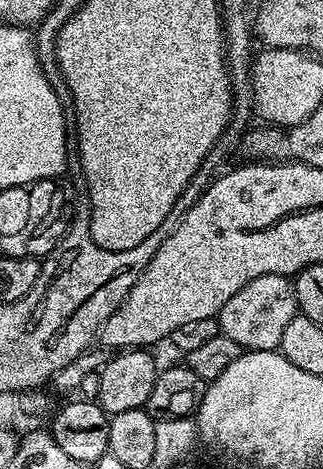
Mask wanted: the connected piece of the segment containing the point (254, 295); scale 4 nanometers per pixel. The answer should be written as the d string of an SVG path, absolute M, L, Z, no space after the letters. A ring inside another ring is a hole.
M260 276L239 294L227 298L215 319L219 325L220 335L231 338L241 349L250 352L272 352L280 349L283 330L291 323L291 318L299 315L297 295L293 289L293 280L287 276Z

